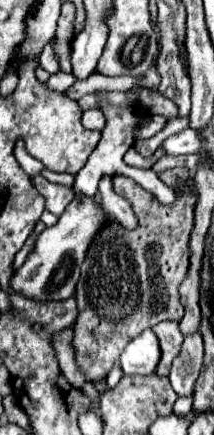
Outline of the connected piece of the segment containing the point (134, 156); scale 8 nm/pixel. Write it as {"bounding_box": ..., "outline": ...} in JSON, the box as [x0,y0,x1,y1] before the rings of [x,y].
{"bounding_box":[125,147,163,169],"outline":[[[133,147],[125,153],[125,163],[127,165],[135,165],[135,167],[141,167],[141,169],[149,169],[159,157],[163,157],[163,153],[161,153],[161,149],[157,149],[157,153],[155,153],[155,157],[151,157],[151,159],[145,159],[145,157],[141,157]]]}

